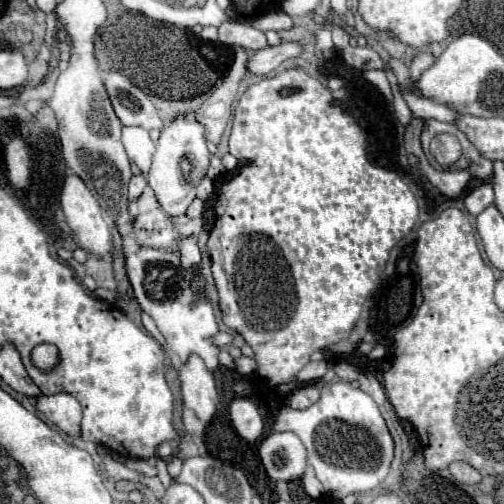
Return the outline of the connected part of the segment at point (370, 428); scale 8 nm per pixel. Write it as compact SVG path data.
M349 381L323 385L321 399L301 413L291 407L283 407L275 419L273 431L291 431L303 441L307 449L307 463L315 469L323 487L339 499L349 493L379 487L389 473L393 459L393 439L389 429L377 403Z

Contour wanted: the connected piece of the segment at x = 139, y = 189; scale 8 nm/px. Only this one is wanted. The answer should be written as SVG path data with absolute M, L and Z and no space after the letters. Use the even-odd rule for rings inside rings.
M133 175L131 183L129 183L129 199L137 199L143 193L145 187L147 187L145 177L143 175Z

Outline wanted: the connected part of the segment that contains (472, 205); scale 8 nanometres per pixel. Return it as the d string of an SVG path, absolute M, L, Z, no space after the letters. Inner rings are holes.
M483 183L481 187L473 189L467 197L465 197L465 209L477 217L483 209L487 209L489 205L493 205L493 187L491 183Z

